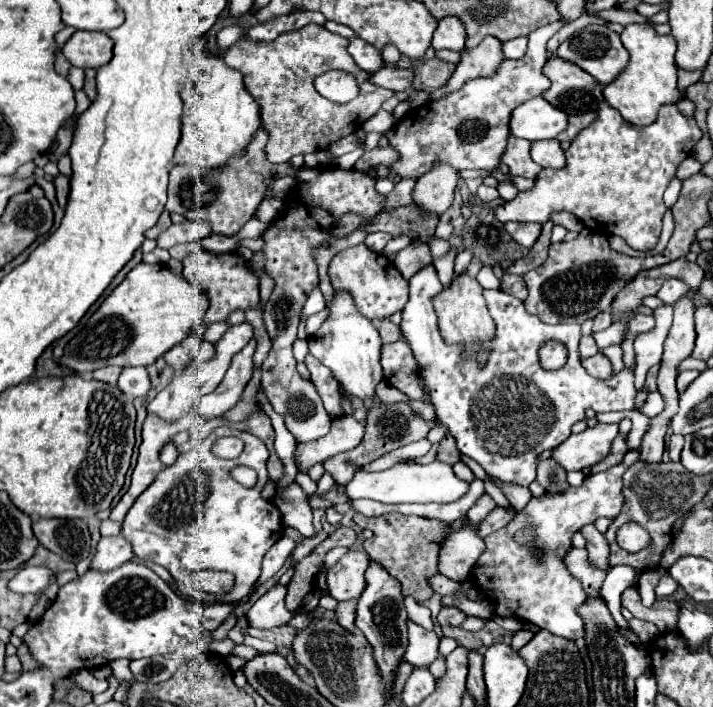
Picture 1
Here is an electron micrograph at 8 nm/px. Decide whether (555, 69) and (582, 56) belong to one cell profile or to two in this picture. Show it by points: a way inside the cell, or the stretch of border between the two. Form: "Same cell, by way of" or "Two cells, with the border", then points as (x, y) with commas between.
Two cells, with the border (556, 57), (572, 62), (574, 65), (579, 66), (579, 68), (583, 68), (585, 72), (592, 74), (593, 78), (598, 80), (604, 87)

